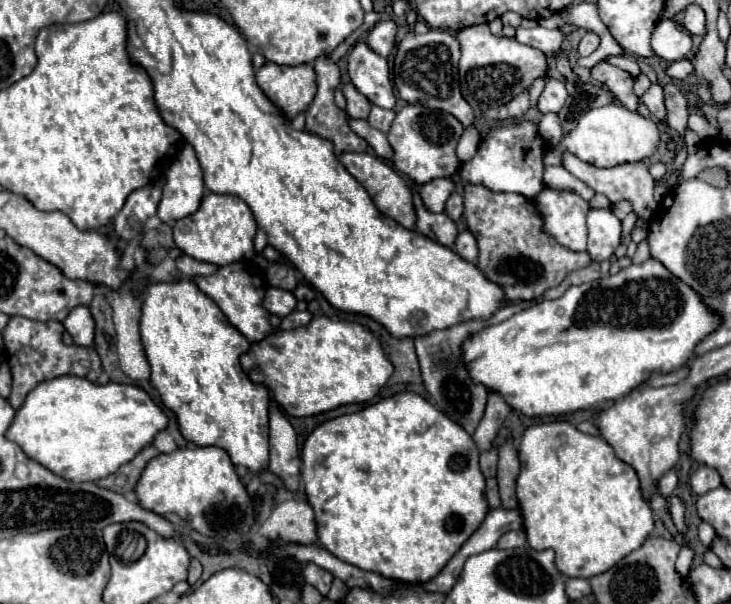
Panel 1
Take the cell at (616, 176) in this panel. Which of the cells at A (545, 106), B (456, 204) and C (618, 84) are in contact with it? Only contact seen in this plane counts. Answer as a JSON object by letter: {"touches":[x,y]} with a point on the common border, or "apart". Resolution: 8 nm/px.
{"A":"apart","B":"apart","C":"apart"}

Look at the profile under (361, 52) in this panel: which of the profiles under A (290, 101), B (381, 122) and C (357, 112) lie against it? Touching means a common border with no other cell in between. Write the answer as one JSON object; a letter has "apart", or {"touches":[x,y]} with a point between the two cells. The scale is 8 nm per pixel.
{"A":"apart","B":{"touches":[384,108]},"C":{"touches":[360,91]}}

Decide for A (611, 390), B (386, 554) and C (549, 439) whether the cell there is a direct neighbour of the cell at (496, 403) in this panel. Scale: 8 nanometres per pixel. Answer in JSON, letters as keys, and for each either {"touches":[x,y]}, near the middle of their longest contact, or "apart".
{"A":{"touches":[503,397]},"B":{"touches":[475,444]},"C":"apart"}

